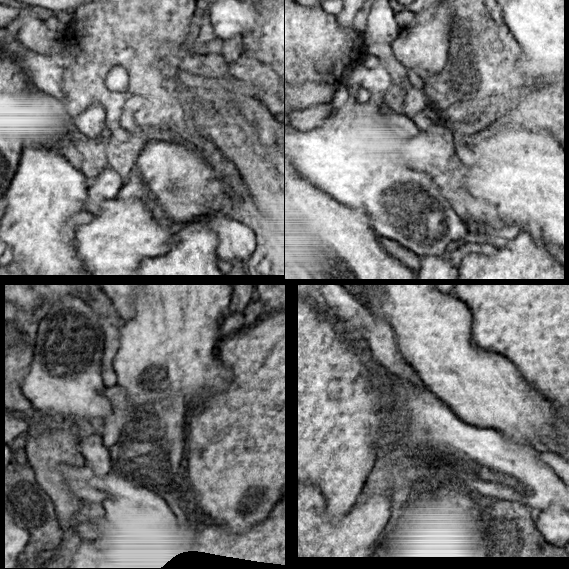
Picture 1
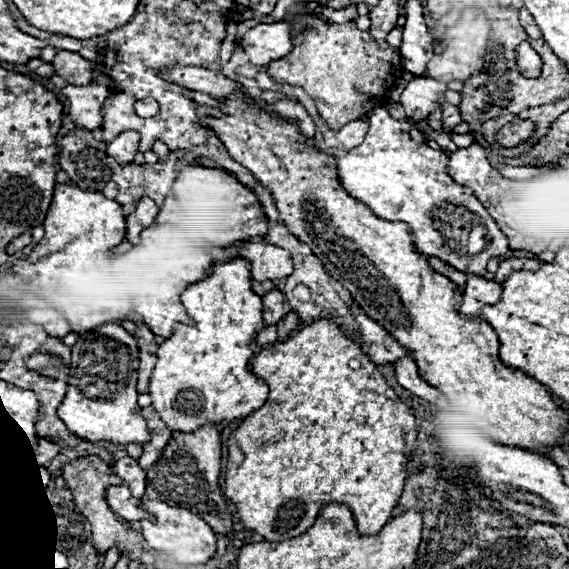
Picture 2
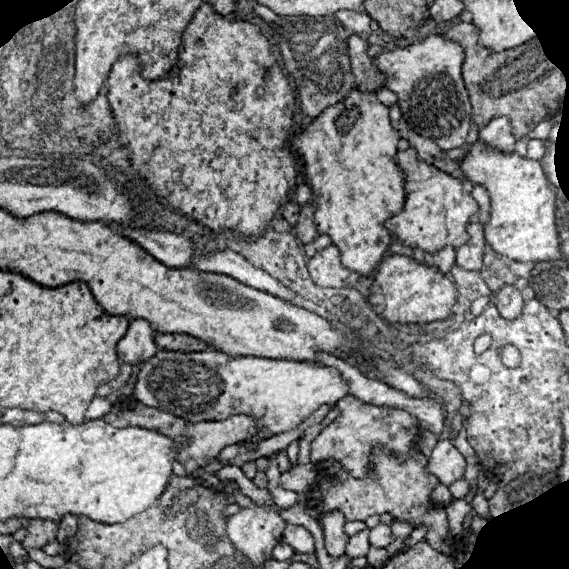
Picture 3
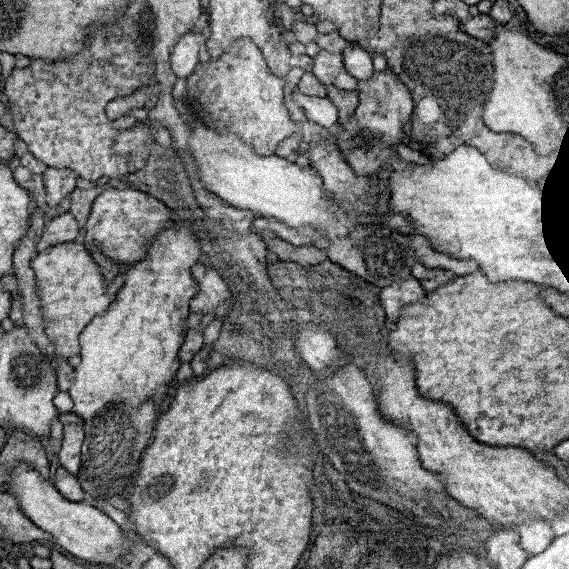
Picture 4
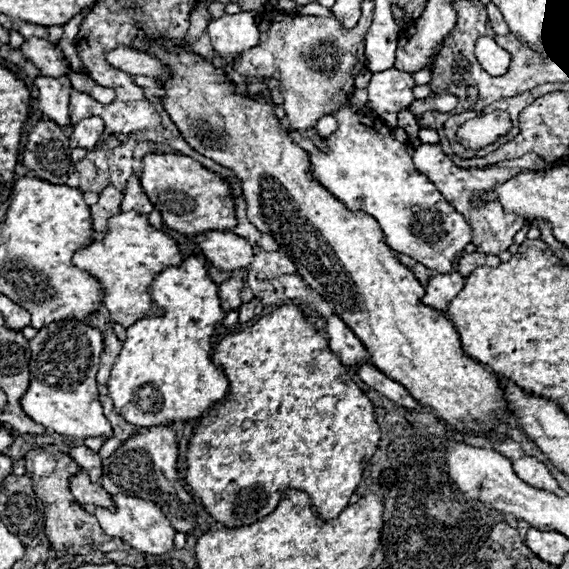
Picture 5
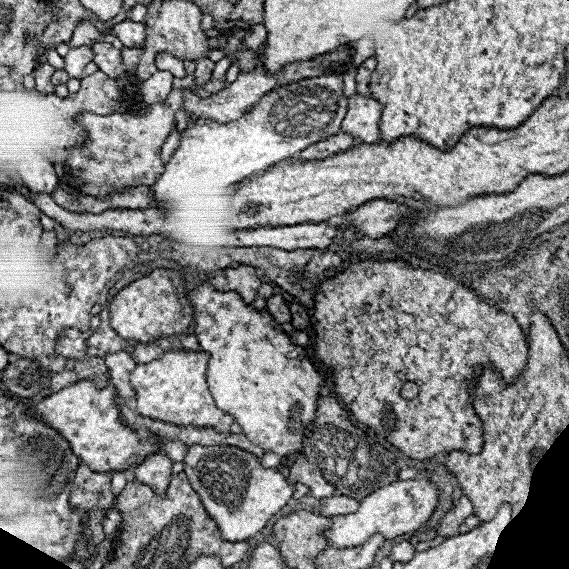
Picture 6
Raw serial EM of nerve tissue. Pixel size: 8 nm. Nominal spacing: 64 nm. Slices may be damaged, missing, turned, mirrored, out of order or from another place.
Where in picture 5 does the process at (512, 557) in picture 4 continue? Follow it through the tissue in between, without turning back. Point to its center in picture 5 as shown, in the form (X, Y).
(551, 548)

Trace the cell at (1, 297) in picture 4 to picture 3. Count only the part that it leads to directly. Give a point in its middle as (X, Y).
(497, 132)

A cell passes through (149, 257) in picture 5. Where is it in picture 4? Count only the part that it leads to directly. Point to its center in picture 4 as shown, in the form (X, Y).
(72, 293)

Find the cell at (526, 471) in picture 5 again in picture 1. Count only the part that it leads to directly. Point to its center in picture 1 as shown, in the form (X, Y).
(562, 468)

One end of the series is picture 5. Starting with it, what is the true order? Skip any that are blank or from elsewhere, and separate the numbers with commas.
5, 2, 1, 3, 6, 4

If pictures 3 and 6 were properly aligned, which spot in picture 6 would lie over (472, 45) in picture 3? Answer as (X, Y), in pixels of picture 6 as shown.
(225, 546)

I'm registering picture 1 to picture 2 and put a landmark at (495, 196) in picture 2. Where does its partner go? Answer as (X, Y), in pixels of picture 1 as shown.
(456, 182)

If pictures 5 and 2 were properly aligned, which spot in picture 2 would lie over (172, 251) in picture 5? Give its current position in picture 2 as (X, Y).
(211, 262)

